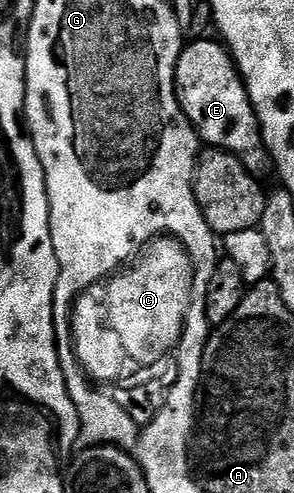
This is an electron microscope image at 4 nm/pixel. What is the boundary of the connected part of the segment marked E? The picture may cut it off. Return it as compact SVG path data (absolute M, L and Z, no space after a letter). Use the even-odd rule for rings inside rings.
M201 37L191 40L181 50L176 66L176 96L180 102L180 108L184 111L184 116L192 122L196 134L209 148L230 152L251 175L263 177L267 171L273 170L274 164L272 155L264 143L264 135L260 132L260 122L248 96L248 87L244 84L240 72L236 70L236 60L232 58L227 46L213 39Z

